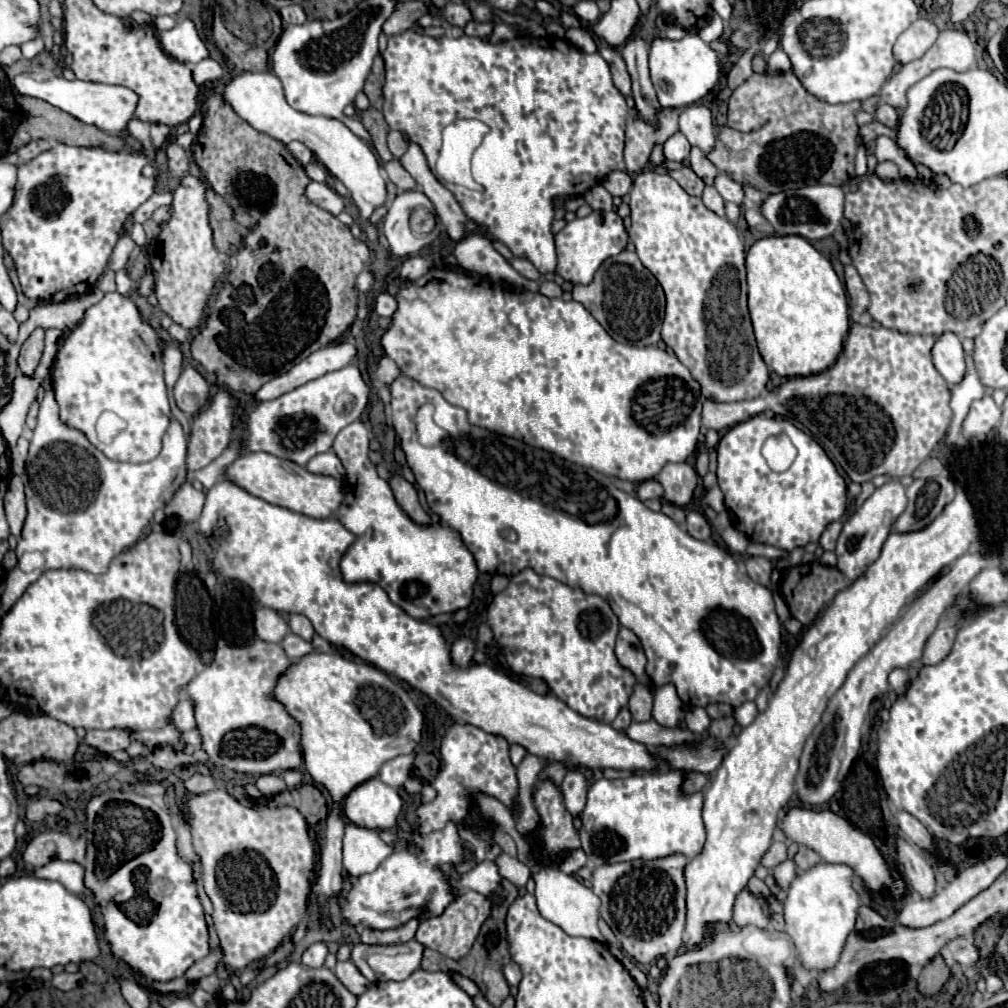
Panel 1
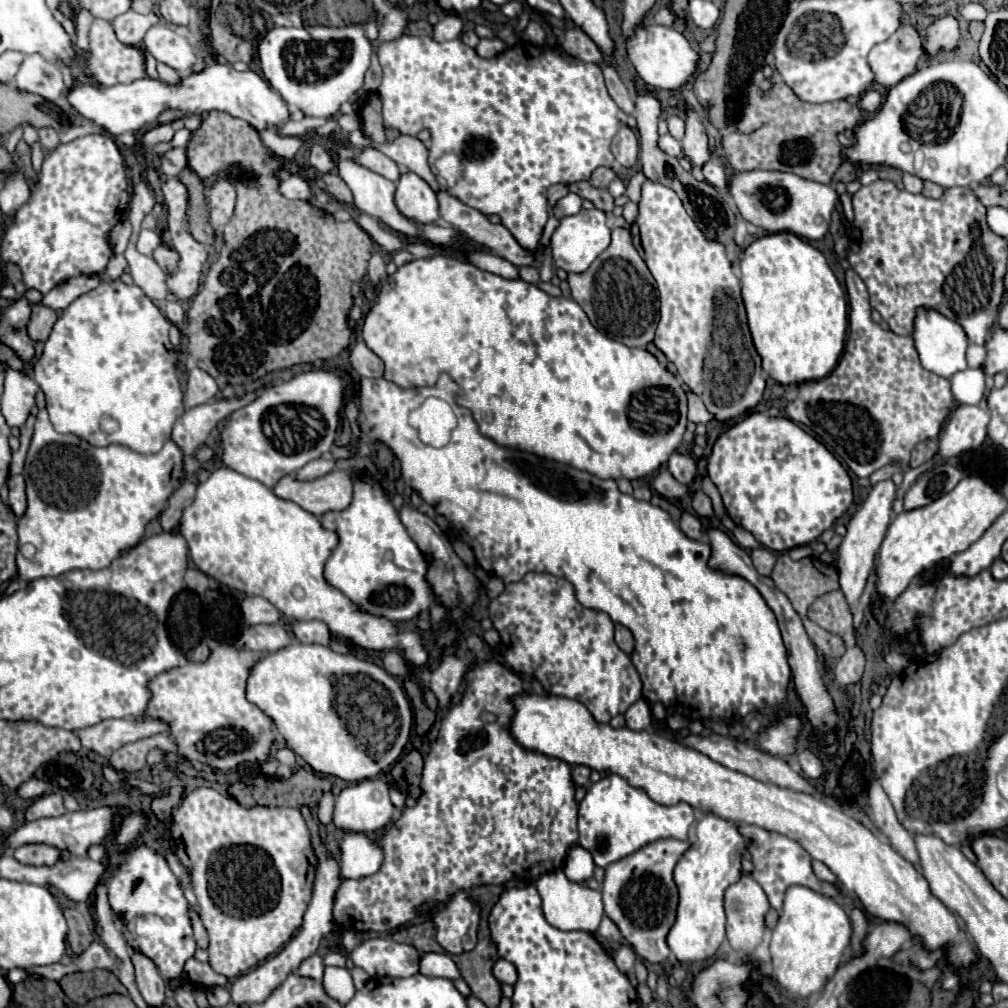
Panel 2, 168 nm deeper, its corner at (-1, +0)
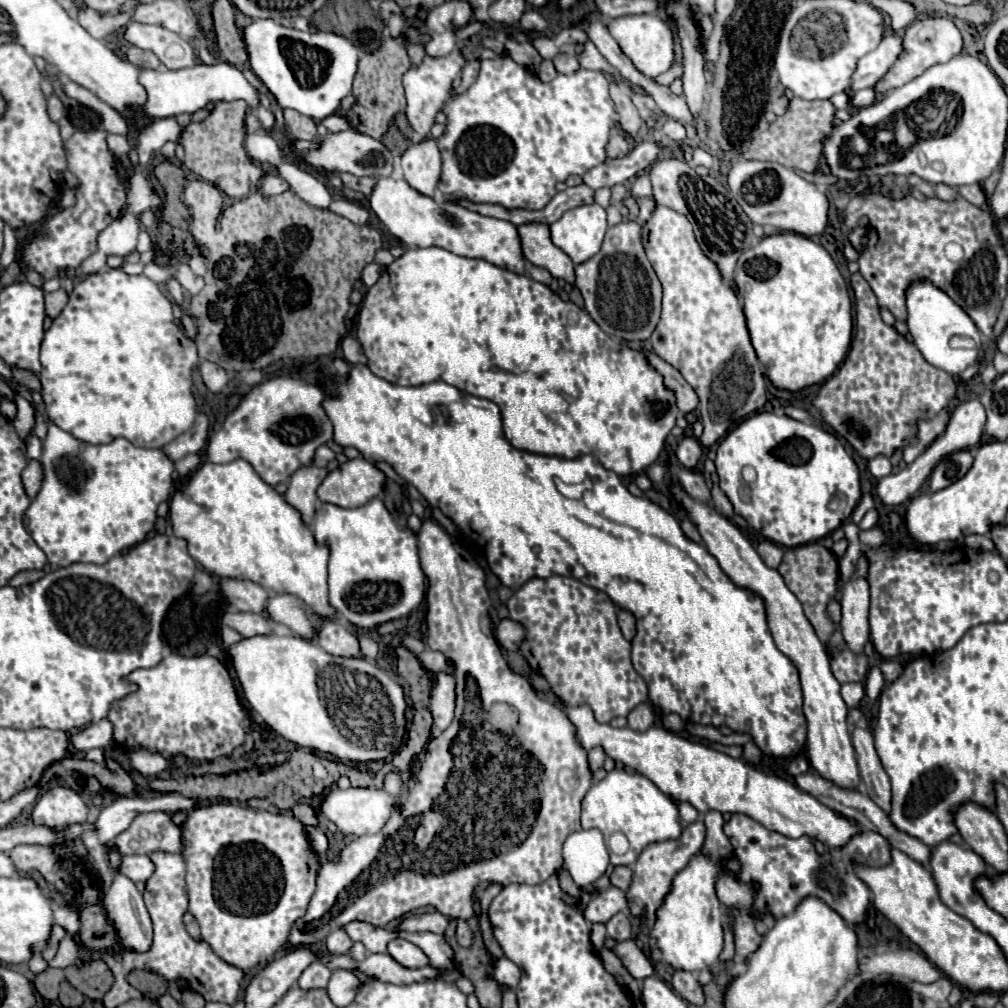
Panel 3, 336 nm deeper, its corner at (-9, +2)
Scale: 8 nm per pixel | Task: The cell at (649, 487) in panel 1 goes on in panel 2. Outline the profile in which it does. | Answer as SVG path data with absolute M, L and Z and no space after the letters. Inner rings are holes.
M664 468L654 476L652 488L654 488L660 496L664 496L664 498L668 498L668 500L684 498L684 496L688 494L688 488L686 488L684 484L676 482L676 480L672 478L672 474L670 474L668 470L664 470Z

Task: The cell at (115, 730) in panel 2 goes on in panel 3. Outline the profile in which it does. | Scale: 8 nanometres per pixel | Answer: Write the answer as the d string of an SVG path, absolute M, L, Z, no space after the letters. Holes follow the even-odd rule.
M98 720L80 730L70 730L70 742L76 750L86 752L92 748L106 748L112 742L112 724L108 720Z

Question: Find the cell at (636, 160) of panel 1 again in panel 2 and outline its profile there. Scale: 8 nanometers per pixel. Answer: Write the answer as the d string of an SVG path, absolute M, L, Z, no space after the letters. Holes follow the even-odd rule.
M622 126L616 134L616 138L612 140L612 154L616 158L618 164L622 164L624 168L632 168L638 164L638 136L630 126Z

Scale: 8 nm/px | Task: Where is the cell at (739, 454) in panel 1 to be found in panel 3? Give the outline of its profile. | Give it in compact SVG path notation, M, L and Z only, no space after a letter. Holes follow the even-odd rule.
M758 412L746 418L738 428L734 428L718 446L716 472L720 476L720 488L752 528L756 528L768 540L782 546L800 546L816 542L848 520L860 502L860 474L856 462L846 454L844 446L832 434L798 422L790 416L776 416L772 412ZM752 466L756 470L756 480L746 482L742 478L742 468Z

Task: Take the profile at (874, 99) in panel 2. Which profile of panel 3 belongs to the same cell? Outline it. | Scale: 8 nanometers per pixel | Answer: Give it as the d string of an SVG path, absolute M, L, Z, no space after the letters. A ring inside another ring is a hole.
M872 88L854 92L854 94L850 96L850 104L852 104L854 108L866 108L866 106L870 106L874 100L876 100L876 92L874 92Z

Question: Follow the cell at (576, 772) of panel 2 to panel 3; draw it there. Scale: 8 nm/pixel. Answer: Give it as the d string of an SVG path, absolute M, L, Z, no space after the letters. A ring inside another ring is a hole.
M592 748L588 752L588 762L590 762L590 768L592 770L598 770L604 764L604 760L606 760L606 754L604 754L602 748Z

